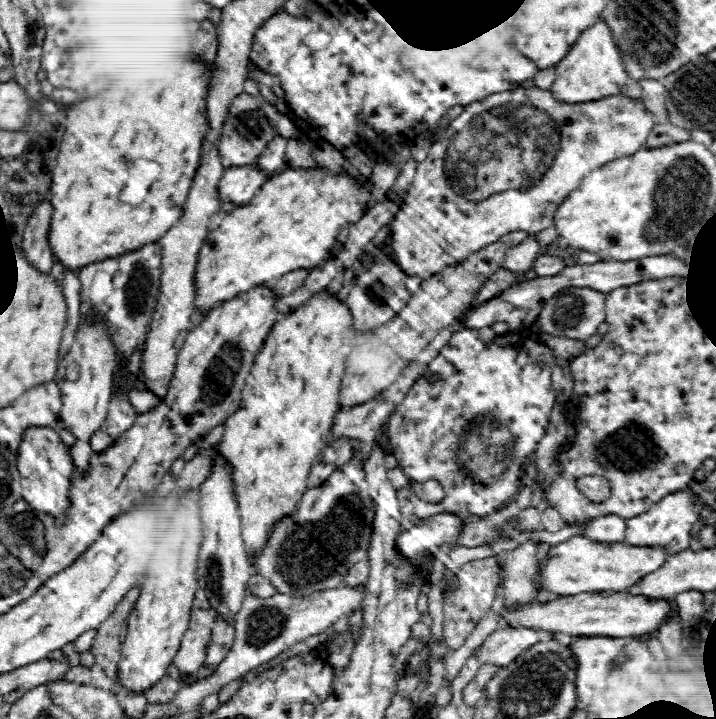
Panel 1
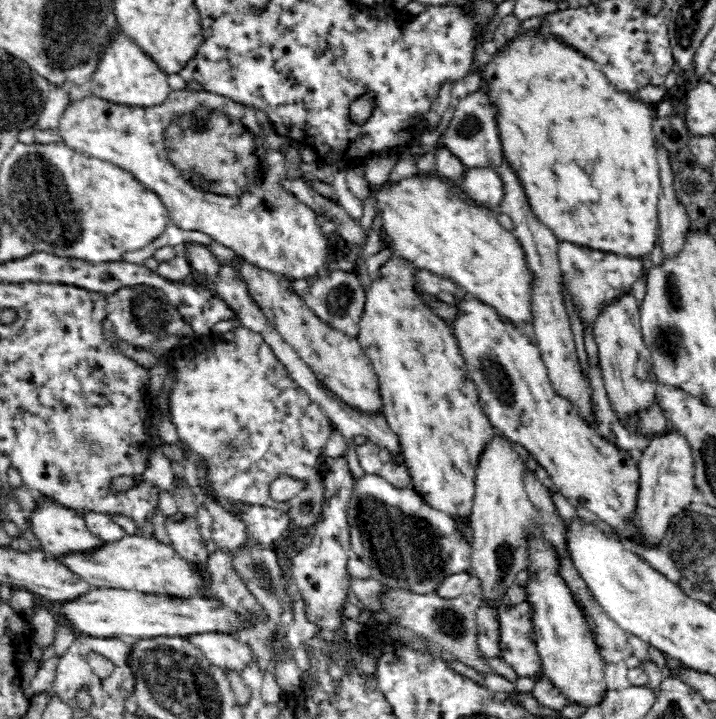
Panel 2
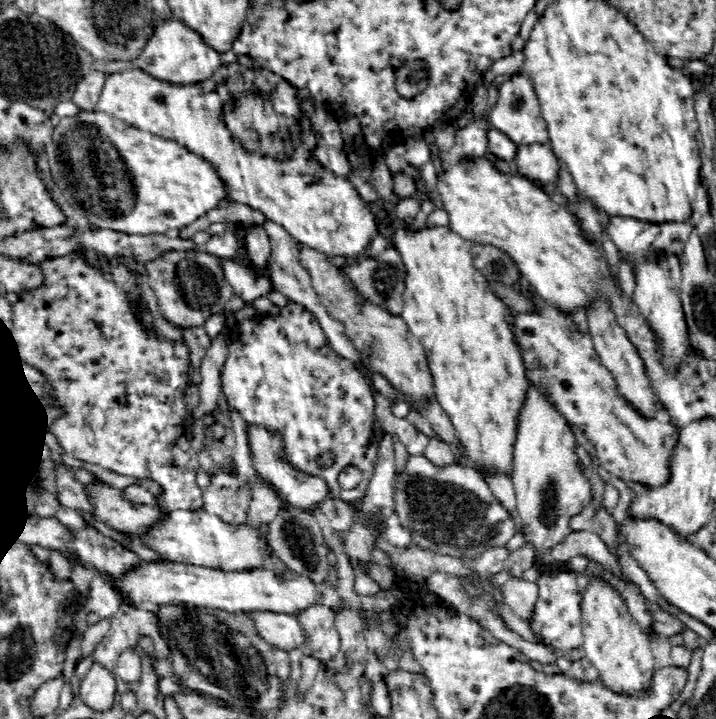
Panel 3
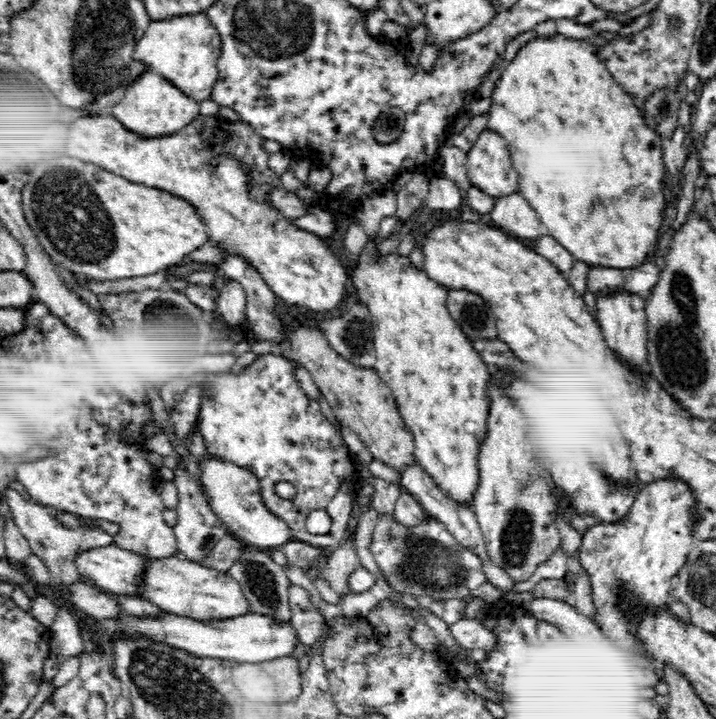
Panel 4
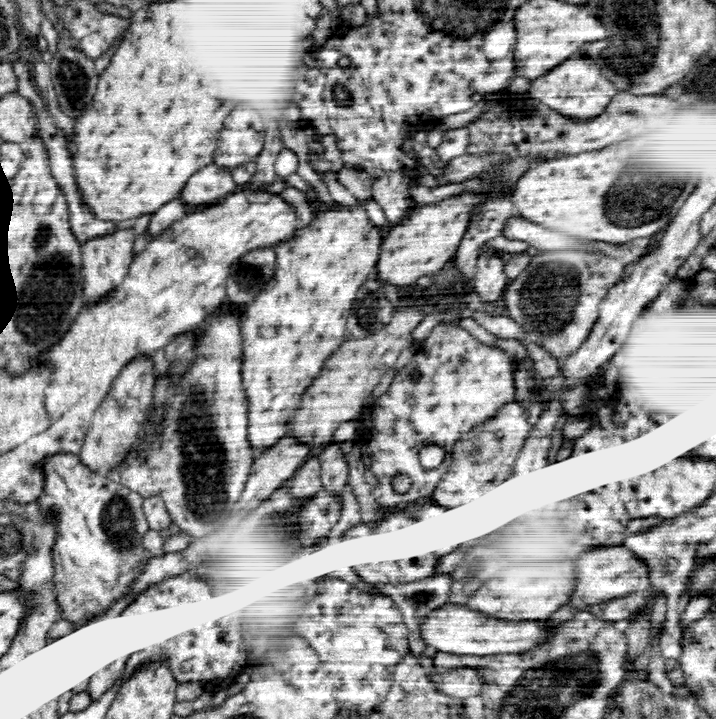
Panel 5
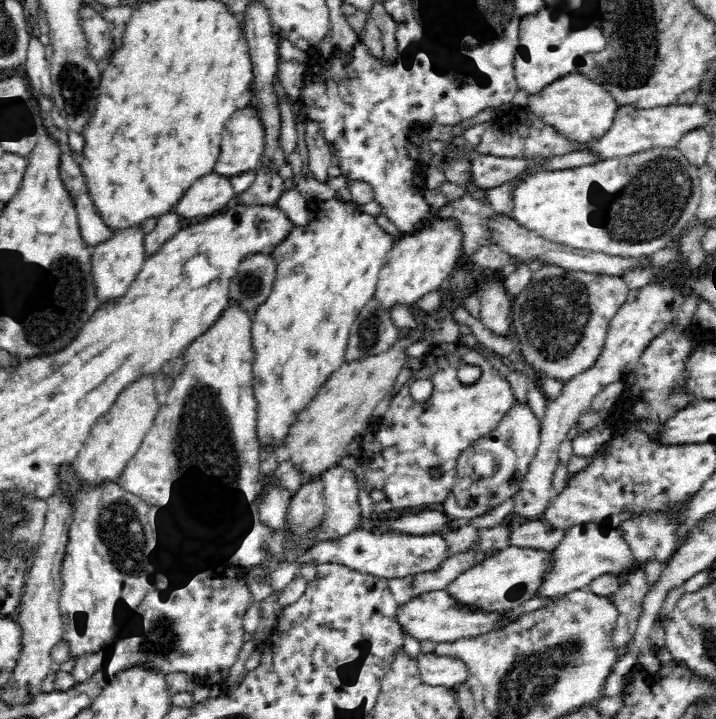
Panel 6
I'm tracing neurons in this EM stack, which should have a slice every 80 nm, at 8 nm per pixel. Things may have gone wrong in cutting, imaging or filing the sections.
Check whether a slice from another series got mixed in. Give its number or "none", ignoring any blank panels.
none

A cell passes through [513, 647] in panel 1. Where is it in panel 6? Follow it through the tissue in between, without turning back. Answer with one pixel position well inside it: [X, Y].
[443, 672]

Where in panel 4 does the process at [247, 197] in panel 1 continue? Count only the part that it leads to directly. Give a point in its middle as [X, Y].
[511, 214]

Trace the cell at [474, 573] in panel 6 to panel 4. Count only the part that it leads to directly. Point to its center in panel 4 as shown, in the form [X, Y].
[189, 591]

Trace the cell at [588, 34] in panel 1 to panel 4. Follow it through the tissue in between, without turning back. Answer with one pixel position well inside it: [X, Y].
[152, 109]

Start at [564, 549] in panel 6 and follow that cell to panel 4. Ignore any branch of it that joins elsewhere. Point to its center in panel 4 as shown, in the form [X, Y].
[118, 572]

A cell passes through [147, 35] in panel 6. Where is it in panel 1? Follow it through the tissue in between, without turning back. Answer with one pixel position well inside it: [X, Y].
[146, 132]

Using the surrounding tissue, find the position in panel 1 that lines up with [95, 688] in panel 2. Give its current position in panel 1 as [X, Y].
[620, 688]

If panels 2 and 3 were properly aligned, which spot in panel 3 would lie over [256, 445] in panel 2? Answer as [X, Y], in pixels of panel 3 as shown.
[300, 418]

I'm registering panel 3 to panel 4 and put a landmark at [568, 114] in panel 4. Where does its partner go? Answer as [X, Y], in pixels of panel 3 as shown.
[594, 62]

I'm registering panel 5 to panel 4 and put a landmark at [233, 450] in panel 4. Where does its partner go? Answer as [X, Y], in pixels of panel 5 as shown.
[487, 415]

